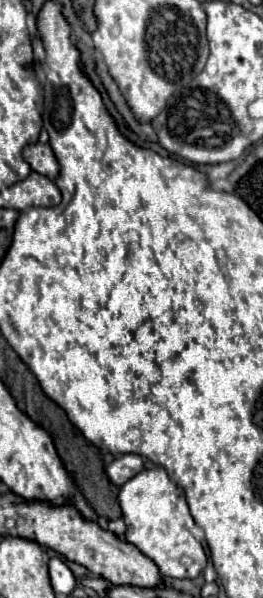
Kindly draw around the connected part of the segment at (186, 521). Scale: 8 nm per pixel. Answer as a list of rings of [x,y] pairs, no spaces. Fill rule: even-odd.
[[[157,466],[143,470],[125,482],[119,490],[119,504],[123,510],[123,520],[127,524],[127,542],[135,544],[147,558],[151,558],[163,576],[197,578],[203,572],[207,556],[201,542],[197,542],[191,534],[191,526],[195,522],[189,514],[183,490],[171,482],[163,468]]]

